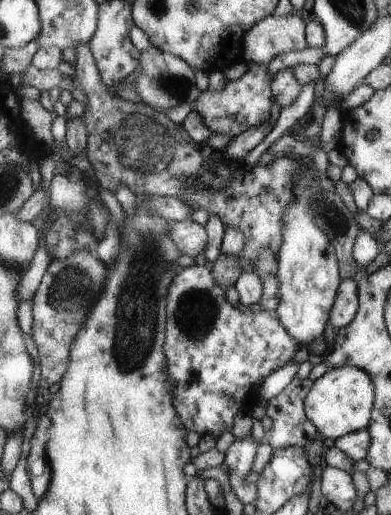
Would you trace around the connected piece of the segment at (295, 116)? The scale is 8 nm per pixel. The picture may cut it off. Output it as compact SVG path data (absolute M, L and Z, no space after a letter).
M309 82L302 86L294 104L279 110L279 117L276 124L268 131L268 135L266 135L250 153L243 156L242 160L246 167L253 167L260 154L262 154L274 140L285 133L292 133L295 127L300 124L312 106L314 98L313 86L314 82Z

